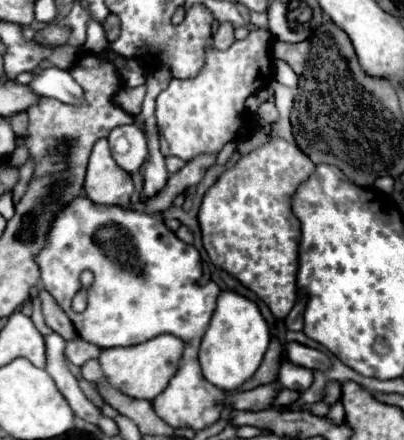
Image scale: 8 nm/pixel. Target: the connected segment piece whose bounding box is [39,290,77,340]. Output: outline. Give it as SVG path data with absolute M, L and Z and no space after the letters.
M41 290L39 292L39 298L41 298L41 308L43 308L43 316L45 316L45 324L61 334L65 340L73 340L77 334L73 330L73 324L71 320L65 316L65 312L61 310L61 306L53 300L53 296L49 296L49 292Z

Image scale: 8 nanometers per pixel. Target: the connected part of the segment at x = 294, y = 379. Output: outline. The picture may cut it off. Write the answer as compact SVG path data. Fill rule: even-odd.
M283 360L279 366L279 382L283 388L305 392L313 384L313 372L309 372L303 366L295 366L295 364Z

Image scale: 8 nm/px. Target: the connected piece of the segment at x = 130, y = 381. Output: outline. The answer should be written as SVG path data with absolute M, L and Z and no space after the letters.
M171 334L155 336L143 344L129 346L129 348L107 348L101 350L97 362L107 378L107 384L121 394L137 400L153 400L157 398L165 386L169 384L171 376L177 370L177 360L183 354L183 342Z

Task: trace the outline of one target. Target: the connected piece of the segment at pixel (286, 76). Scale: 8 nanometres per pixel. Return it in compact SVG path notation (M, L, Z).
M273 60L273 64L275 64L275 80L279 84L285 84L289 88L295 88L299 76L293 72L293 68L287 62L283 62L283 60Z

